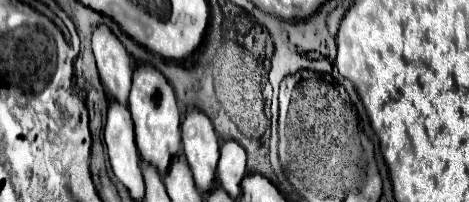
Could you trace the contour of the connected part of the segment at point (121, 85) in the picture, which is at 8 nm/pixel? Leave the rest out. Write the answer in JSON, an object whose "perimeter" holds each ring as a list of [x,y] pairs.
{"perimeter":[[[104,24],[98,26],[92,34],[92,50],[106,94],[120,104],[128,104],[134,72],[132,58],[128,58],[128,52],[120,44],[120,40]]]}

